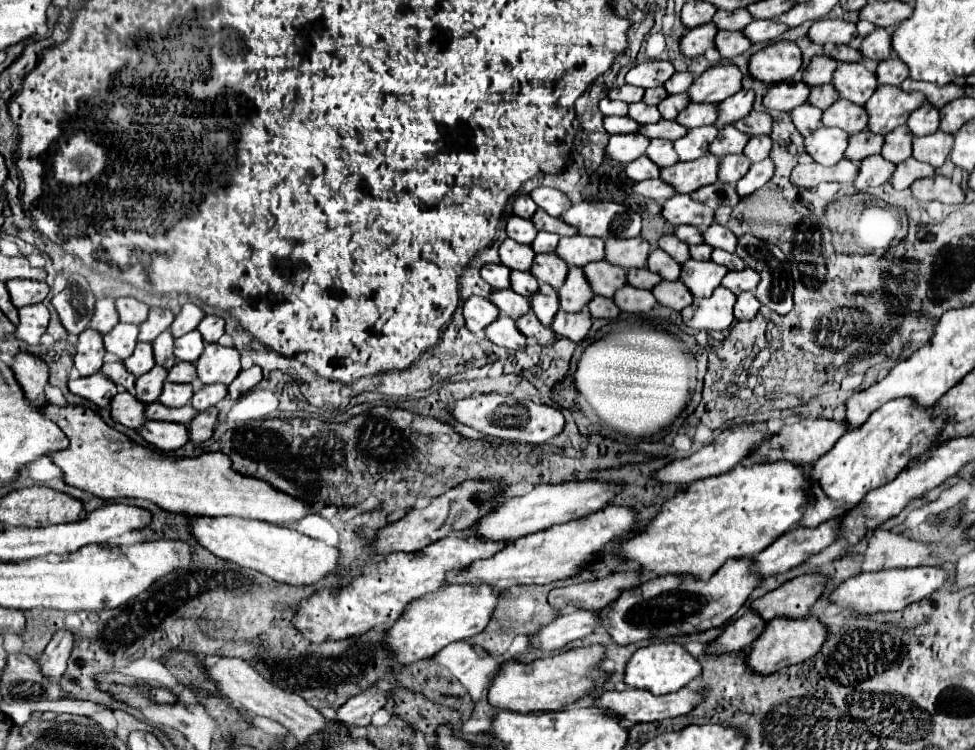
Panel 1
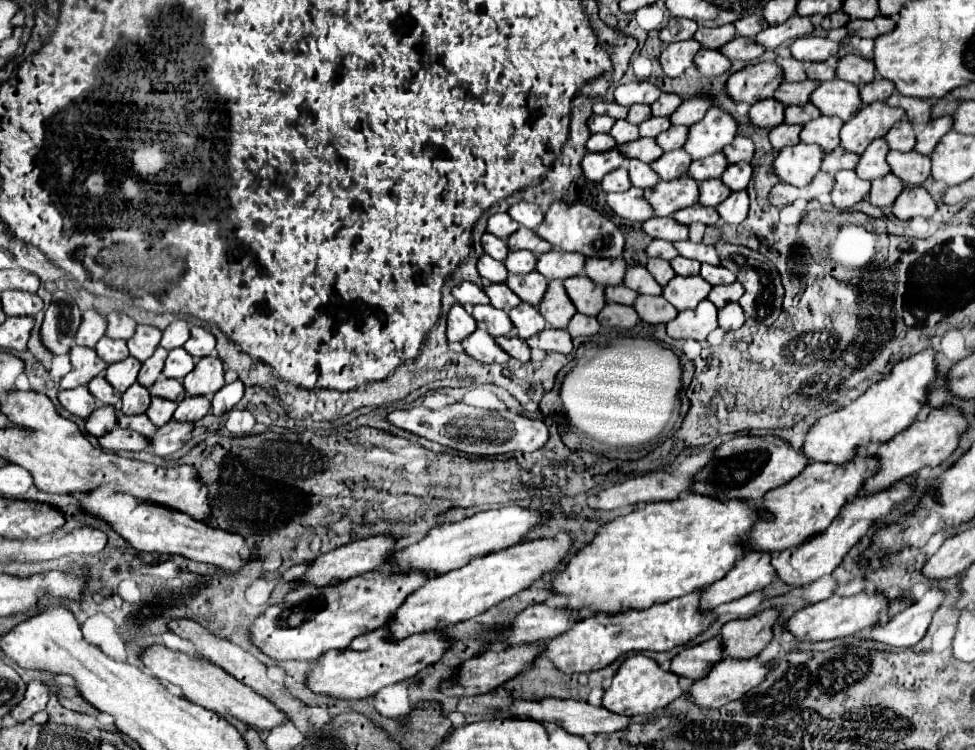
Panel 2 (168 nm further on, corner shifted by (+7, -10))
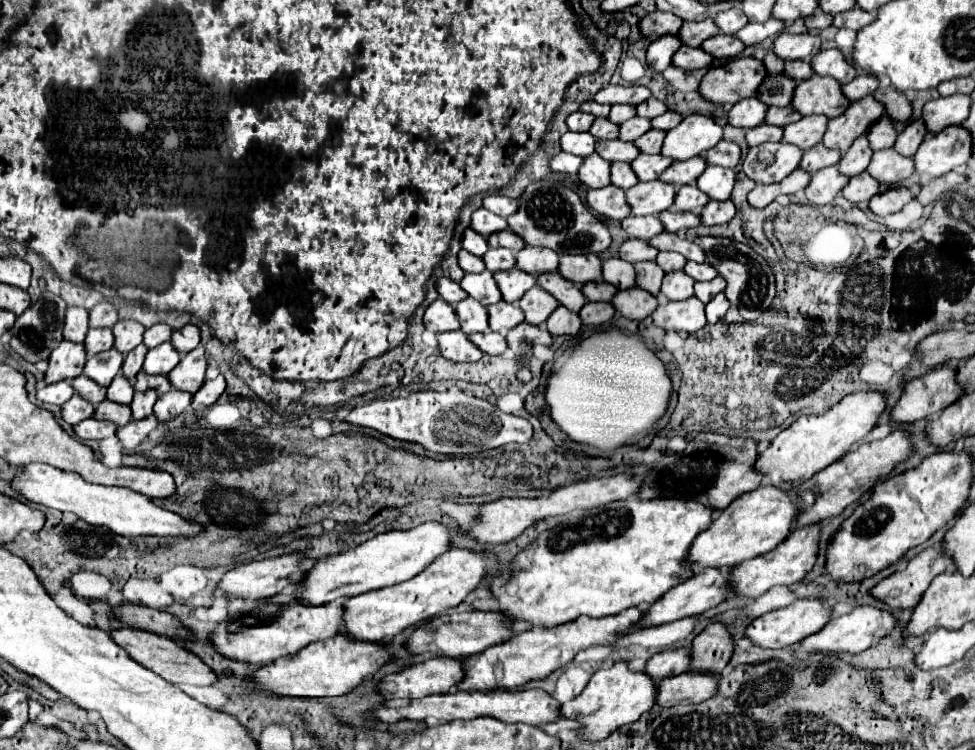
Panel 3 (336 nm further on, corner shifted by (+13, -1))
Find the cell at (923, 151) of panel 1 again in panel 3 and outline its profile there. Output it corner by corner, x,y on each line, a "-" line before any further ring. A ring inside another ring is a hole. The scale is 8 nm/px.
880,149
874,151
868,173
884,185
894,185
914,173
914,159
900,155
896,149

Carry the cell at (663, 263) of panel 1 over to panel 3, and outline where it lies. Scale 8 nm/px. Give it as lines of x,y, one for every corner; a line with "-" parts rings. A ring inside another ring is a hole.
608,259
604,263
602,279
620,289
630,289
636,285
636,271
634,271
634,265
624,259

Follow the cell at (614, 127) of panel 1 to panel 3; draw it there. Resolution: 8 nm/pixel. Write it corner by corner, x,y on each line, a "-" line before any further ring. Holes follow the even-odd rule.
568,131
560,139
562,151
572,153
572,155
582,155
582,157
592,155
594,153
594,145
596,145
596,137
592,133
572,133
572,131

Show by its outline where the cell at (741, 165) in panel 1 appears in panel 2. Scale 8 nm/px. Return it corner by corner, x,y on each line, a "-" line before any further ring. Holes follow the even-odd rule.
704,180
700,186
700,196
698,196
698,206
718,206
730,196
730,190
718,180

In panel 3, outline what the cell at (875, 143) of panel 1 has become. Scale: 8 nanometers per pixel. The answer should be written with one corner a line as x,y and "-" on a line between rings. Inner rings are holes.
818,143
816,147
804,151
804,159
800,161
800,169
804,169
804,171
808,171
808,169
820,171
820,169
824,169
824,167
838,165
838,163
840,163
840,157
842,157
842,151
838,151
838,149
828,149
828,147
824,147
822,143

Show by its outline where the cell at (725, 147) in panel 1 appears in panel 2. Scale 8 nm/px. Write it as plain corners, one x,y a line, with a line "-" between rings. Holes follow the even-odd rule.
716,152
708,158
702,158
702,160
696,160
690,164
688,168
688,176
698,180
698,182
704,182
704,180
710,180
710,178
720,178
722,172
726,170
728,162
726,162
726,156
722,152

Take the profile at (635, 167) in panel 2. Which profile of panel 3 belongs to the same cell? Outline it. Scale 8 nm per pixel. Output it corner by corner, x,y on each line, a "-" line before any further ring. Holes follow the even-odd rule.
612,163
612,185
618,185
622,189
630,189
638,183
638,175
634,173
630,163

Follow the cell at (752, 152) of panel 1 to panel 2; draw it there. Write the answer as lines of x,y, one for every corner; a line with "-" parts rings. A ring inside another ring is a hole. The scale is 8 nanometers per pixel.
738,162
730,164
720,180
730,188
730,192
740,192
748,186
750,178
752,178
752,166
748,162

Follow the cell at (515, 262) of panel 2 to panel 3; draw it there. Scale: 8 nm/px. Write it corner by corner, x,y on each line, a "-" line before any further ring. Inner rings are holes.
500,247
500,249
488,249
488,253
482,257
486,263
488,271
500,271
500,269
514,269
516,267
516,257
514,251

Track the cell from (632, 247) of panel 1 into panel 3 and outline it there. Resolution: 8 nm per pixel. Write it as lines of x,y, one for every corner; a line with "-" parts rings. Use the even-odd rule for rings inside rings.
596,253
584,255
562,255
558,273
574,283
590,283
602,279
602,259

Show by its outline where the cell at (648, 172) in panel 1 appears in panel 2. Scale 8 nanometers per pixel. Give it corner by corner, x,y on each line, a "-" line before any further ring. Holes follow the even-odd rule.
616,168
614,172
608,172
600,182
604,192
624,192
630,188
628,172
624,168

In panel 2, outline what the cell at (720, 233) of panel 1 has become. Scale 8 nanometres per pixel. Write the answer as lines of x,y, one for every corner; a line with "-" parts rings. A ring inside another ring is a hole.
678,242
674,244
674,248
678,250
680,256
684,258
690,258
690,260
698,260
698,262
706,262
706,264
714,264
718,266
720,264
720,258
718,258
718,252
714,246
706,246
706,244
692,244
692,242

